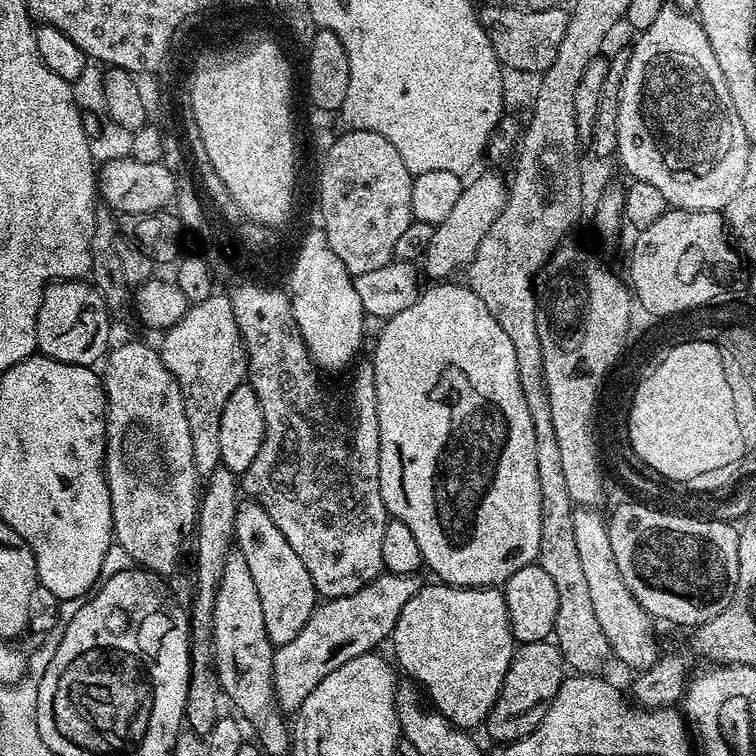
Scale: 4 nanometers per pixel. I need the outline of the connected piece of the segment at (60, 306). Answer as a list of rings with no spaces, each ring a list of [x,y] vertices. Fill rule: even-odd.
[[[83,279],[57,280],[55,284],[50,284],[44,289],[36,323],[36,346],[39,355],[49,356],[67,364],[89,366],[105,359],[110,348],[108,335],[112,332],[113,321],[101,296],[101,289],[91,288],[84,283],[88,282]]]

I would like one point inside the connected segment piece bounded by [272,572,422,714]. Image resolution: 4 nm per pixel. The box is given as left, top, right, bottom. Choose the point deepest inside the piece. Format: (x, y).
(337, 630)

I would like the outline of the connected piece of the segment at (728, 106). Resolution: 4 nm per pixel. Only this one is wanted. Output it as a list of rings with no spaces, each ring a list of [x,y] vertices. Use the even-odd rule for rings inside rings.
[[[666,6],[662,14],[658,14],[656,21],[646,26],[646,30],[639,33],[635,39],[636,45],[628,52],[626,78],[622,78],[622,94],[618,94],[618,146],[616,147],[618,161],[620,160],[621,166],[629,172],[632,180],[650,182],[650,186],[655,186],[671,207],[699,212],[720,212],[749,179],[750,142],[746,138],[746,130],[742,130],[742,121],[739,120],[738,113],[734,111],[734,101],[730,98],[730,90],[726,90],[726,81],[723,80],[722,70],[714,58],[714,50],[710,50],[710,38],[706,38],[706,30],[702,30],[700,21],[695,15],[689,14],[683,8]]]

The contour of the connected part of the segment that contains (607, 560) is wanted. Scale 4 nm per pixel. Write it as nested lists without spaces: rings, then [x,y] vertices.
[[[580,506],[572,513],[578,558],[590,589],[594,614],[602,626],[602,634],[606,634],[606,642],[610,642],[612,656],[620,659],[628,668],[643,670],[654,666],[662,655],[659,642],[652,637],[654,620],[638,602],[638,598],[630,594],[626,578],[622,578],[622,570],[618,570],[618,561],[614,559],[605,517],[600,517],[596,511],[592,506]]]

